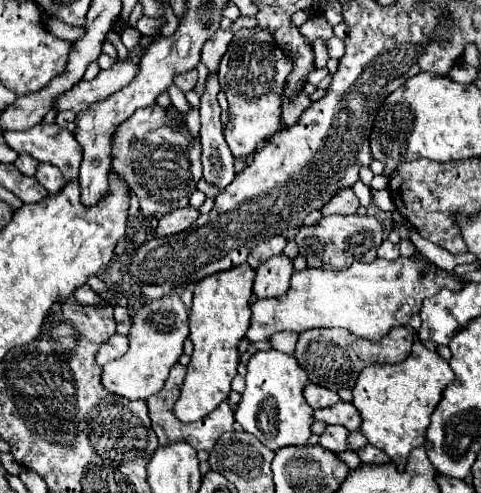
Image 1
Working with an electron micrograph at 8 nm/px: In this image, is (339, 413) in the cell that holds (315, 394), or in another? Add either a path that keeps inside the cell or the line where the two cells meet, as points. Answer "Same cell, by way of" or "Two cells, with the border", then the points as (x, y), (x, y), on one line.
Two cells, with the border (315, 410), (323, 409), (326, 407), (332, 407), (332, 405), (335, 405), (336, 403), (338, 403), (338, 401), (341, 400)

